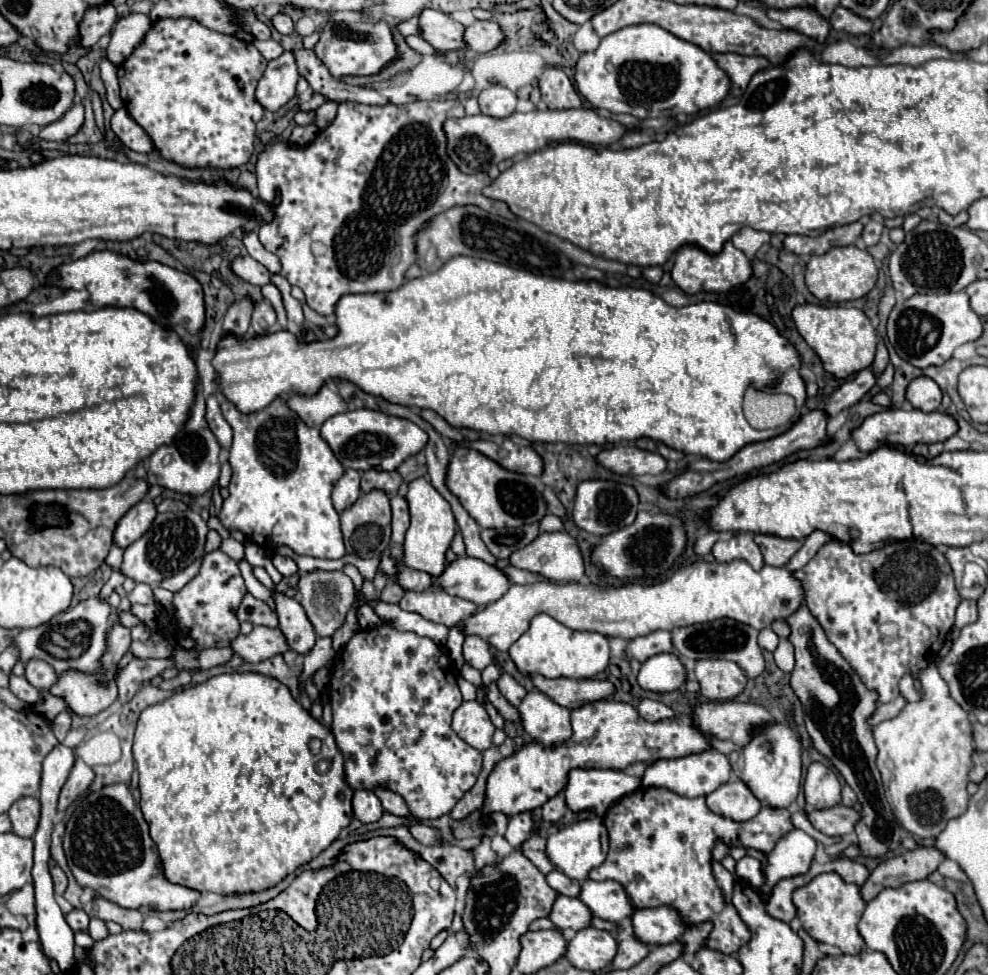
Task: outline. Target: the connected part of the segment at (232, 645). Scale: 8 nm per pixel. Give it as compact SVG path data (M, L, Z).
M255 627L251 635L239 635L229 641L229 649L247 663L259 663L277 653L285 653L287 641L279 629Z

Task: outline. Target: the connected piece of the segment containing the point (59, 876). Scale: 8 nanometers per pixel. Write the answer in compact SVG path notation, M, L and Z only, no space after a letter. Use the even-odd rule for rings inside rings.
M53 867L51 869L51 877L53 877L53 887L55 887L55 893L57 895L63 895L63 891L67 889L67 877L65 877L65 873L61 871L61 867Z

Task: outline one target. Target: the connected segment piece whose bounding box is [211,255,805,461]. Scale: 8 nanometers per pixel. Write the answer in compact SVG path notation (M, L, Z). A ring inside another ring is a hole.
M453 257L449 259L441 269L435 273L427 273L417 279L405 281L399 289L387 291L387 293L357 293L357 295L343 295L335 305L335 325L337 335L331 339L319 339L319 341L305 341L307 329L303 329L299 335L293 335L291 331L275 331L267 335L257 335L251 339L237 337L233 333L227 333L219 339L215 347L215 355L211 359L211 365L215 369L215 381L219 385L219 391L241 411L241 413L255 413L265 409L273 399L297 393L297 395L315 395L327 381L343 381L347 379L361 391L383 397L389 403L405 405L405 407L419 407L419 409L433 409L439 413L449 425L453 427L465 427L475 429L489 435L519 435L531 443L571 443L571 445L595 445L621 444L621 442L633 442L639 437L649 437L653 441L661 441L667 447L673 447L683 453L693 453L707 457L711 461L727 461L731 459L741 447L757 441L767 441L781 433L781 429L753 429L743 413L741 403L745 391L755 385L757 389L765 389L765 393L791 393L799 407L805 403L805 383L799 375L801 359L797 349L779 335L779 331L765 321L759 315L753 313L741 313L727 305L719 303L693 303L687 307L671 307L657 295L645 289L633 289L633 287L607 287L599 281L567 281L559 277L547 277L547 275L535 275L525 269L513 269L503 263L493 263L487 259L473 259L473 257Z

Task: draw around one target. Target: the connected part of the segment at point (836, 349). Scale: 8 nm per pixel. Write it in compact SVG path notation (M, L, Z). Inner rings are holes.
M803 303L793 309L793 321L801 337L809 343L811 349L821 357L825 371L835 377L849 377L873 363L877 333L869 317L855 307L823 307L813 303Z

